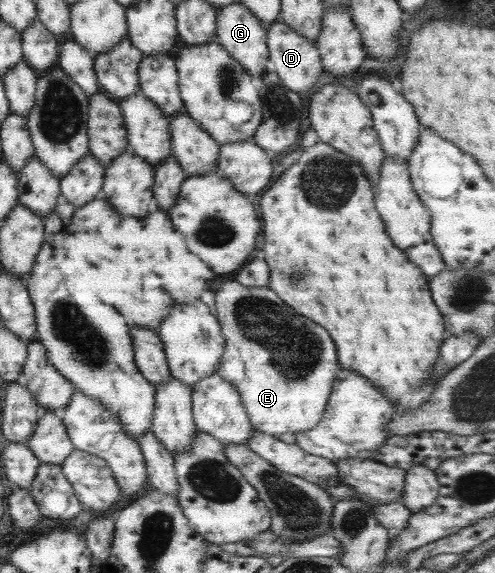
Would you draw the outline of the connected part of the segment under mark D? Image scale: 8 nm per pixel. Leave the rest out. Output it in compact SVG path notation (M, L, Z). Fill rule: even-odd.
M275 19L274 23L268 25L266 32L267 59L273 72L278 75L280 84L294 93L308 93L316 79L320 77L323 69L321 61L313 41L295 33L281 19Z

